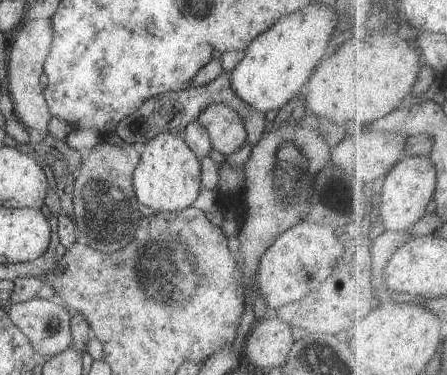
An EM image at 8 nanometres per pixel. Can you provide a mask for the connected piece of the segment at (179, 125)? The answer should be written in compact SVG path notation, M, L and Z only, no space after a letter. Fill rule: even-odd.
M223 71L215 80L208 82L206 85L193 87L189 86L182 91L171 91L162 95L155 95L148 98L133 114L126 116L117 124L115 132L121 140L129 144L141 142L146 144L159 133L172 133L177 135L180 131L193 121L197 121L201 111L209 105L223 103L230 106L242 118L248 137L247 140L252 146L261 138L265 132L265 114L252 106L248 102L238 97L238 94L231 86L230 72Z

